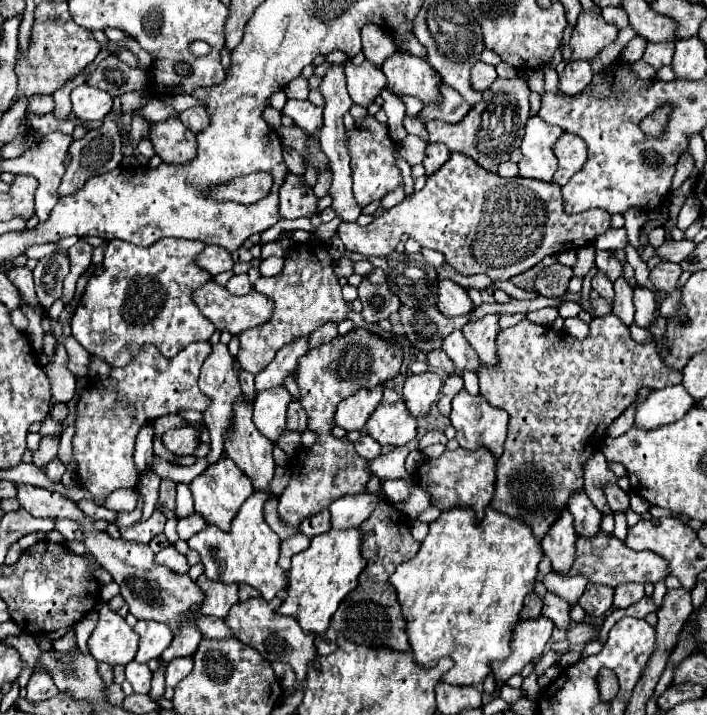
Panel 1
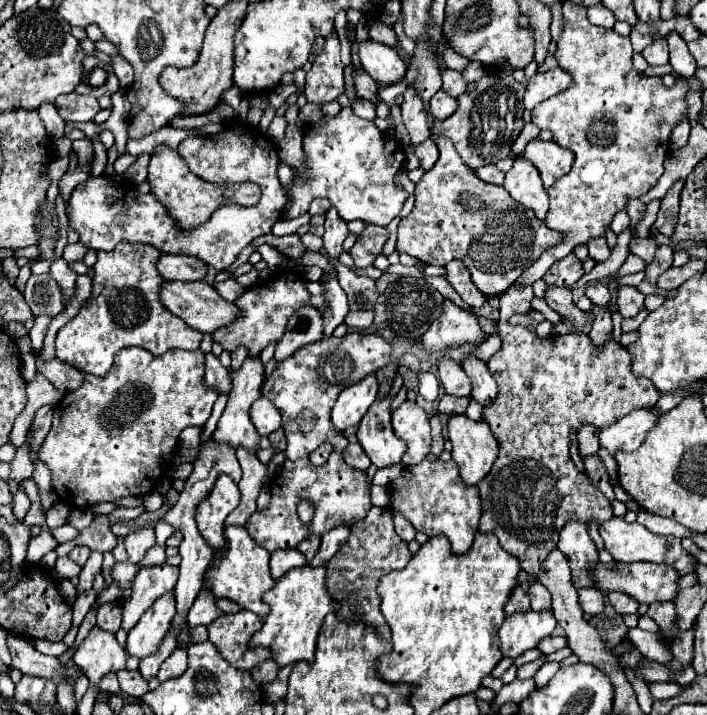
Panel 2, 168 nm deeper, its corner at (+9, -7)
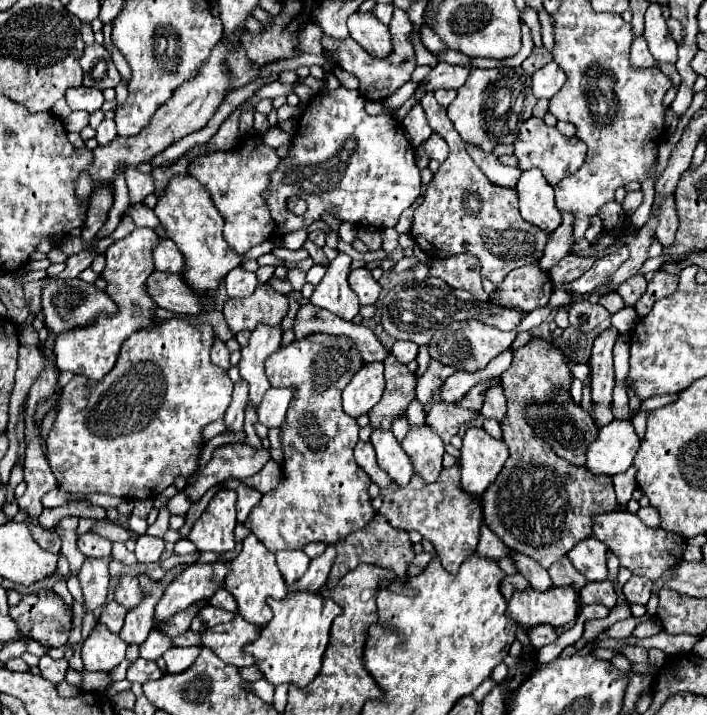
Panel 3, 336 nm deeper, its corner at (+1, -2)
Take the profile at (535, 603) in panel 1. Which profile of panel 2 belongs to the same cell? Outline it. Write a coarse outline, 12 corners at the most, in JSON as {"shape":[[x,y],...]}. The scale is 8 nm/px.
{"shape":[[521,587],[505,603],[505,613],[529,611],[529,597]]}

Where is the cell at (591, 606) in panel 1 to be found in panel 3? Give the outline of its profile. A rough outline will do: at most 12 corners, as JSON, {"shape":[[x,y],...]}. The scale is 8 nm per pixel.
{"shape":[[587,582],[581,588],[583,604],[617,604],[613,582]]}

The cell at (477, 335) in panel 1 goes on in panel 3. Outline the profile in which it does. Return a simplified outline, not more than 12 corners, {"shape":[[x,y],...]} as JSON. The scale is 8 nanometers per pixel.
{"shape":[[501,384],[489,386],[481,414],[485,418],[505,418]]}

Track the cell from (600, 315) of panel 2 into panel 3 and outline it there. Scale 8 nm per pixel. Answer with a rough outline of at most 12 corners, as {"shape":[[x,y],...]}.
{"shape":[[609,326],[593,342],[589,358],[593,420],[613,420],[613,346],[619,330]]}

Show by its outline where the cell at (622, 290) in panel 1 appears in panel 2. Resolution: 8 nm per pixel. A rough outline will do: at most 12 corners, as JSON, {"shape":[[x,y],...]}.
{"shape":[[589,239],[589,255],[597,263],[605,261],[611,251],[607,239]]}

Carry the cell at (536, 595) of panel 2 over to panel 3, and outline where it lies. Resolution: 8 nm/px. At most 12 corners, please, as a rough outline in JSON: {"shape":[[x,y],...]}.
{"shape":[[513,554],[519,572],[533,590],[551,588],[551,578],[543,566],[523,554]]}

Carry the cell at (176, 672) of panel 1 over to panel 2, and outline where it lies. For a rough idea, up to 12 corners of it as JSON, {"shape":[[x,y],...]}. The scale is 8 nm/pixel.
{"shape":[[175,649],[159,667],[157,679],[167,681],[187,669],[187,651]]}

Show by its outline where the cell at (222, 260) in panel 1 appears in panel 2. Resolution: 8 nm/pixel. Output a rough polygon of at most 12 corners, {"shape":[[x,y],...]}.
{"shape":[[163,253],[165,281],[201,281],[207,265],[191,255]]}

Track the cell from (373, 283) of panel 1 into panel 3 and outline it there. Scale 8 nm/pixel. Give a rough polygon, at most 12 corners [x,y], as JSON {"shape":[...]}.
{"shape":[[367,268],[349,272],[349,284],[361,304],[375,304],[379,282]]}

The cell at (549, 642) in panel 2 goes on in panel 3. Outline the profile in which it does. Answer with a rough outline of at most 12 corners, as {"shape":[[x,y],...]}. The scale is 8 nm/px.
{"shape":[[535,626],[529,640],[535,648],[553,644],[557,632],[553,626]]}

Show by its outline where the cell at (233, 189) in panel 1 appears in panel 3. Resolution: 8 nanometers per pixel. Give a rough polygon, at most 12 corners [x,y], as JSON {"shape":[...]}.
{"shape":[[191,174],[171,176],[155,214],[207,296],[241,264]]}

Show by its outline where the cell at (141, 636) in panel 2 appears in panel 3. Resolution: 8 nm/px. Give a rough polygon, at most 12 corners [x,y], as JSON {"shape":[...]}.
{"shape":[[227,564],[185,568],[155,606],[155,624],[221,588]]}

